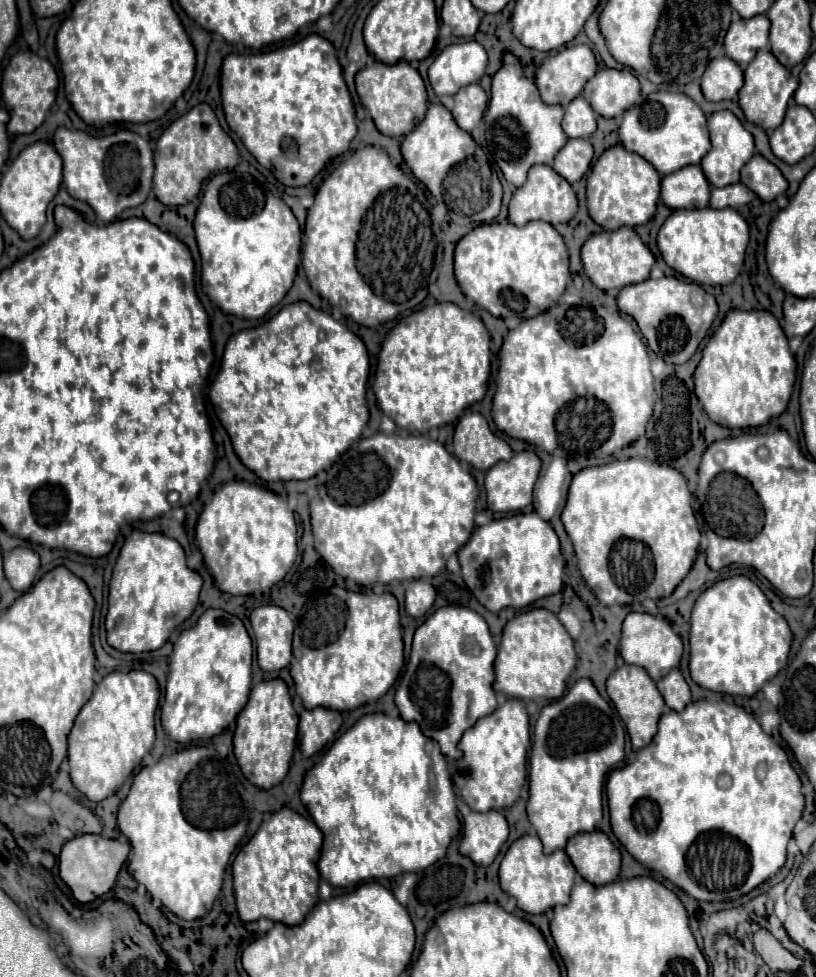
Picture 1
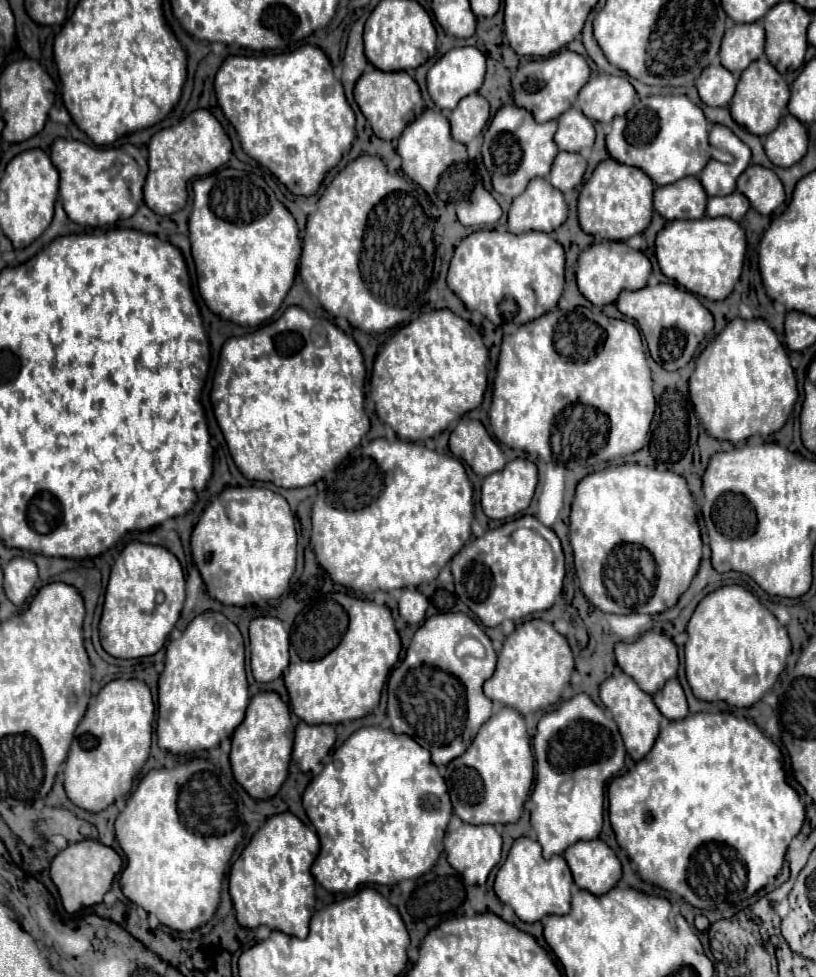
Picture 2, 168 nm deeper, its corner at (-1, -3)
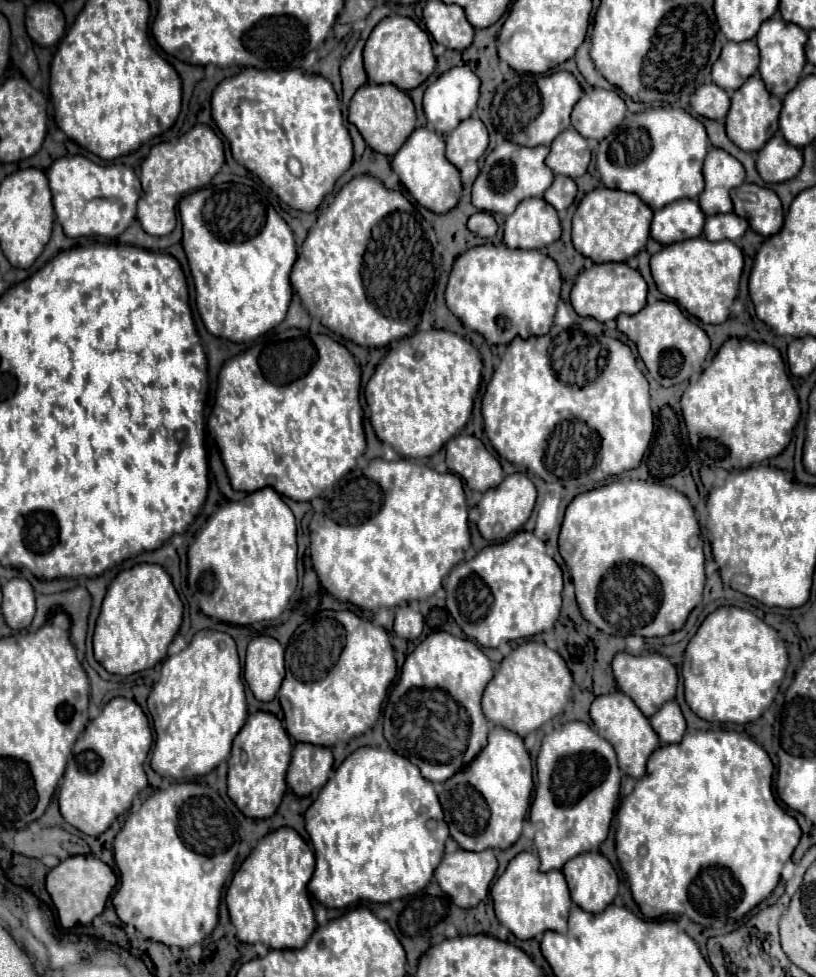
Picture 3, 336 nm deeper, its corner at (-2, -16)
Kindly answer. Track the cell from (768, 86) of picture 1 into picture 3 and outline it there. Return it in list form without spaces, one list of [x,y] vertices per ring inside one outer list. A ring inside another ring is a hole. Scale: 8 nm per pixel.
[[[755,74],[755,76],[751,76],[751,78],[745,80],[745,86],[741,86],[741,88],[737,88],[733,92],[731,110],[729,110],[727,122],[725,122],[727,136],[741,150],[745,150],[745,152],[757,152],[779,130],[779,112],[781,112],[781,100],[775,94],[771,94],[765,88],[763,78],[759,74]]]

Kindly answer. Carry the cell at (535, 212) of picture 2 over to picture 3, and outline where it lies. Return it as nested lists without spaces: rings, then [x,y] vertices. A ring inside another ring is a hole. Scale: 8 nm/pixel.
[[[543,198],[521,200],[515,212],[505,220],[507,248],[545,248],[561,238],[561,222],[557,210]]]

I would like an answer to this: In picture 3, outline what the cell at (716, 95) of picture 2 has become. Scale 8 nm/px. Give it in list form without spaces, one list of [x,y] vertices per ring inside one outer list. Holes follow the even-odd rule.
[[[711,82],[711,84],[703,84],[703,88],[697,88],[693,92],[691,106],[697,114],[711,120],[719,120],[727,116],[729,106],[731,106],[731,96],[727,90]]]

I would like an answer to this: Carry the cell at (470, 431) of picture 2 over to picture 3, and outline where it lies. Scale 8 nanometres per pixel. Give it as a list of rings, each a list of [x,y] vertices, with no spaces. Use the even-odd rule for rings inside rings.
[[[459,434],[447,442],[447,466],[453,474],[465,478],[467,486],[477,492],[495,488],[503,480],[499,460],[485,448],[485,444],[469,434]]]

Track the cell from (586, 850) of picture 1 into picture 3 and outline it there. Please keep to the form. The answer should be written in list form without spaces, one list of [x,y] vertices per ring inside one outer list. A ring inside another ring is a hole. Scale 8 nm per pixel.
[[[599,852],[579,854],[563,866],[573,902],[587,912],[603,912],[617,896],[619,878],[611,862]]]

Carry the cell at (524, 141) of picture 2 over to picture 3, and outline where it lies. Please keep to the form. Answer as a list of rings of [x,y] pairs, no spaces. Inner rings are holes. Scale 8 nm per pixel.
[[[509,140],[501,142],[497,148],[493,148],[487,154],[481,174],[473,184],[473,204],[479,210],[509,216],[521,200],[531,196],[543,196],[543,192],[551,186],[555,176],[553,170],[545,164],[547,154],[549,154],[549,146],[527,148]]]

